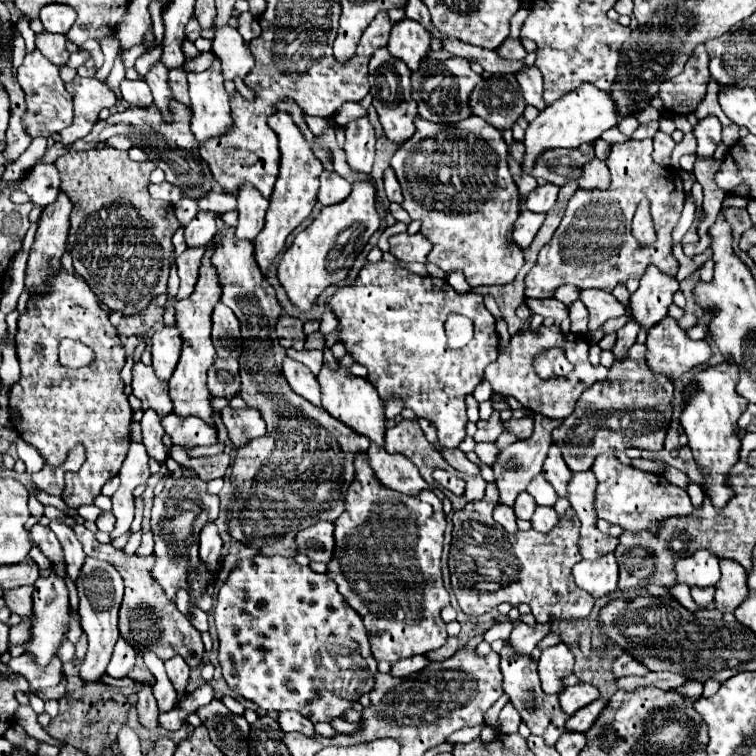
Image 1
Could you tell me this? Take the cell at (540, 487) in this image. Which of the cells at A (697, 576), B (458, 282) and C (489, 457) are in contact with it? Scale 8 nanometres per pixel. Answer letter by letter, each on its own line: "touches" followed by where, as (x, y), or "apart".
A: apart
B: apart
C: apart

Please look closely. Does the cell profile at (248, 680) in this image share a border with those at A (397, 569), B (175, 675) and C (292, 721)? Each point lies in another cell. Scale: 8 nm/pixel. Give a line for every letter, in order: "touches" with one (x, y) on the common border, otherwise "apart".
A: touches (357, 615)
B: apart
C: touches (298, 712)

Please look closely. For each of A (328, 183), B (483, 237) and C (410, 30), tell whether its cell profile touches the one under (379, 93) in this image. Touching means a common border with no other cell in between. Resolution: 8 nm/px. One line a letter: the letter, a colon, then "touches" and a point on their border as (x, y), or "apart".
A: apart
B: touches (413, 134)
C: touches (399, 59)

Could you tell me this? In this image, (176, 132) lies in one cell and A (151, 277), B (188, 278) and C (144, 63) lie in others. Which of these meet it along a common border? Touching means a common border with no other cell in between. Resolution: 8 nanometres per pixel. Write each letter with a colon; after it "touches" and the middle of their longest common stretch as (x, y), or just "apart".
A: touches (153, 163)
B: apart
C: apart

